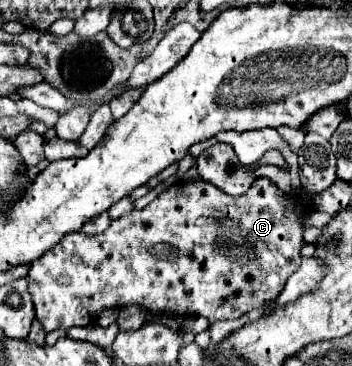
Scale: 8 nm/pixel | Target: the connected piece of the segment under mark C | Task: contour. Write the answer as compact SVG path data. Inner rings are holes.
M257 178L249 192L241 197L232 197L221 190L217 190L217 186L211 186L211 182L205 180L191 180L191 182L177 182L169 188L165 188L149 206L145 206L143 210L133 210L117 220L111 222L111 226L97 236L83 236L81 232L73 232L61 238L61 242L57 242L51 250L47 250L41 258L37 258L35 262L31 262L29 274L27 274L27 282L29 282L29 294L33 298L35 304L35 312L37 312L37 320L41 322L45 332L53 332L53 330L67 330L71 326L85 326L89 324L89 318L97 318L101 314L101 310L107 308L121 308L121 306L143 306L145 310L149 310L151 314L163 314L163 316L203 316L207 318L211 324L217 320L233 320L233 318L241 318L243 314L247 314L253 308L263 306L265 302L277 298L279 290L283 290L287 278L299 268L301 262L301 248L305 246L303 242L303 232L307 230L307 222L305 222L305 212L307 212L307 196L305 194L285 194L277 188L275 182L271 182L269 178Z

